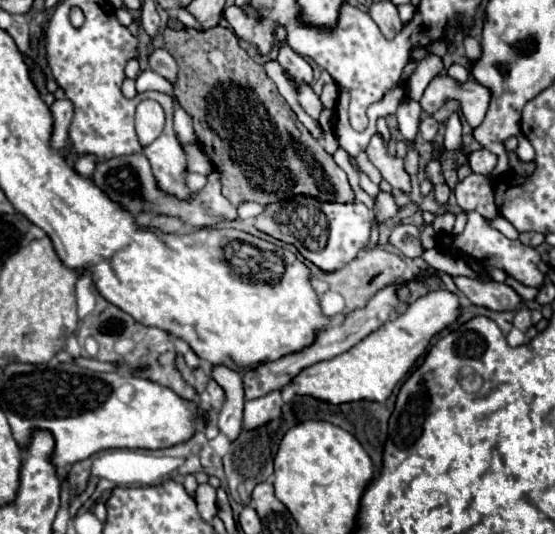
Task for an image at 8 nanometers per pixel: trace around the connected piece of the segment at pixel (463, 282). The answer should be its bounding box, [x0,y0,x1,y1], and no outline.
[453,277,521,311]

